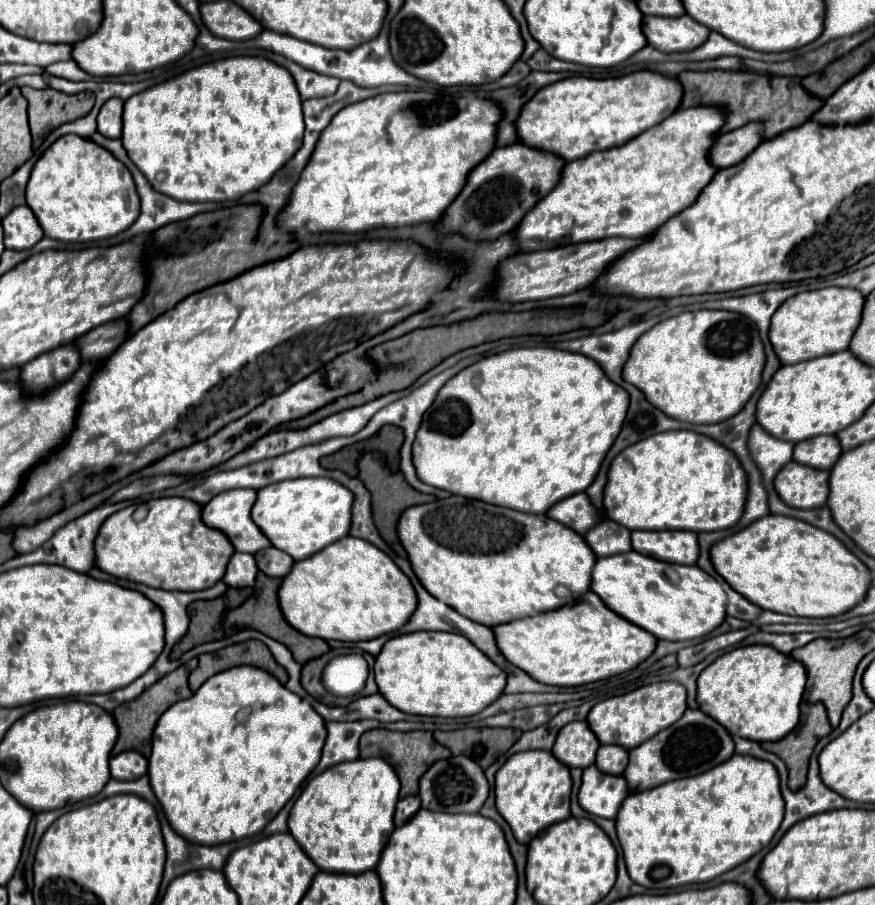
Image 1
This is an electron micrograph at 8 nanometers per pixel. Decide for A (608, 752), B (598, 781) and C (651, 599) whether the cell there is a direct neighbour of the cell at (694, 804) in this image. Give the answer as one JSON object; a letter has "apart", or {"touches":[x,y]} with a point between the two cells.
{"A":"apart","B":{"touches":[621,806]},"C":"apart"}

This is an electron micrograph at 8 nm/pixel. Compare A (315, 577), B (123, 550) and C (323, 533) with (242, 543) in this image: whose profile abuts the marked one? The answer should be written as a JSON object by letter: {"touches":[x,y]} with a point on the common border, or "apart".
{"A":"apart","B":{"touches":[216,529]},"C":{"touches":[255,524]}}

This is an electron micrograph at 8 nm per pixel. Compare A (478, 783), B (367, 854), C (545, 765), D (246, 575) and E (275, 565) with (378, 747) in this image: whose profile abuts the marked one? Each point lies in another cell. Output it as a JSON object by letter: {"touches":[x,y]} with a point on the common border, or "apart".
{"A":{"touches":[428,769]},"B":{"touches":[384,760]},"C":"apart","D":"apart","E":"apart"}

